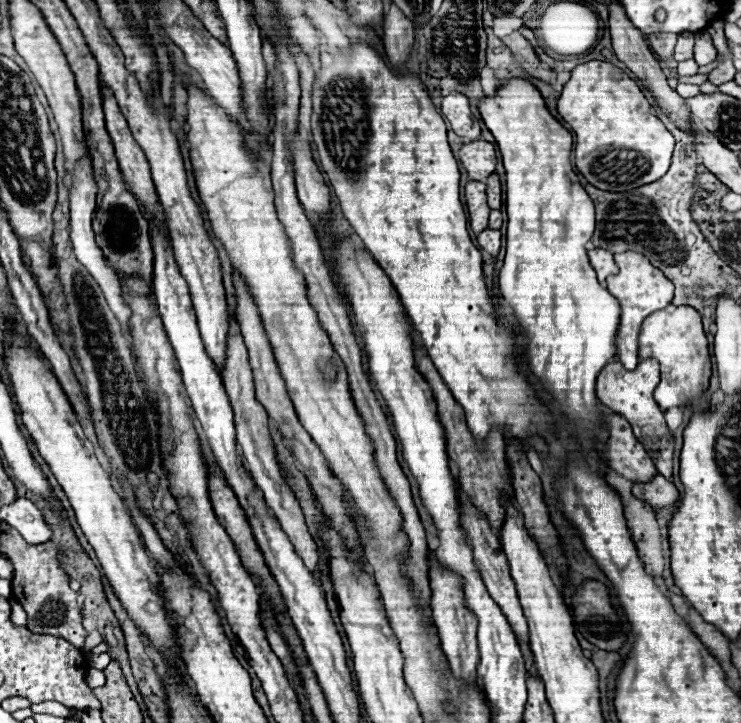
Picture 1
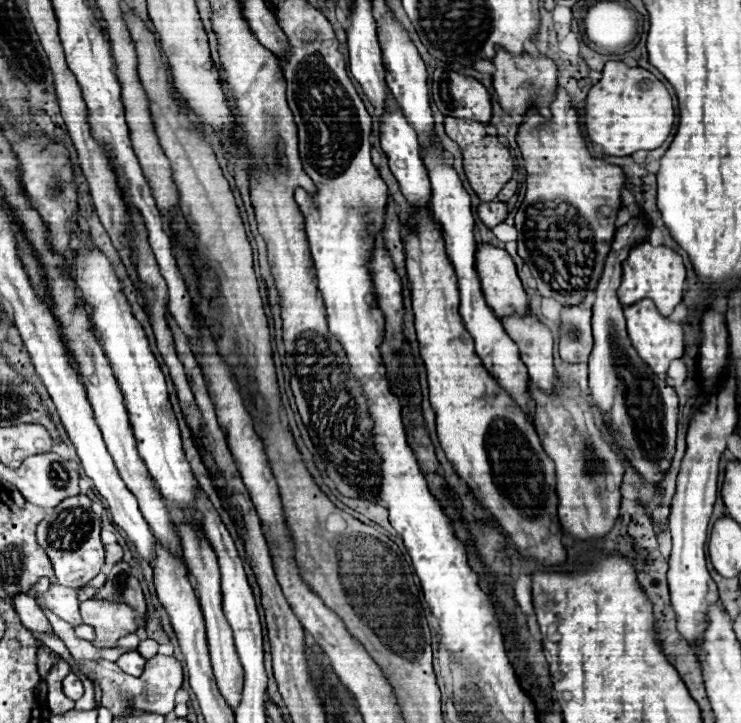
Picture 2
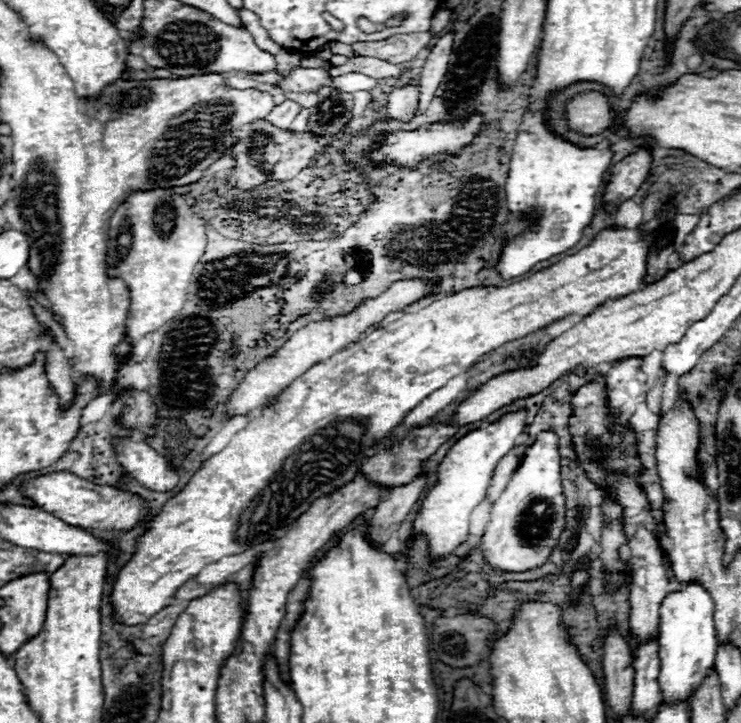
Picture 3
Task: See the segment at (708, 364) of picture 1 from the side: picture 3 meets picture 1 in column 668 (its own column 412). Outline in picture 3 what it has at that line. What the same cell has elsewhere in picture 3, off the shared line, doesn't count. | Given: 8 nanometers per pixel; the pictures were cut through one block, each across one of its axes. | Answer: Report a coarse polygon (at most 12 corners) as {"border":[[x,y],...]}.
{"border":[[632,228],[308,368],[138,538],[142,624],[486,352],[644,288]]}

